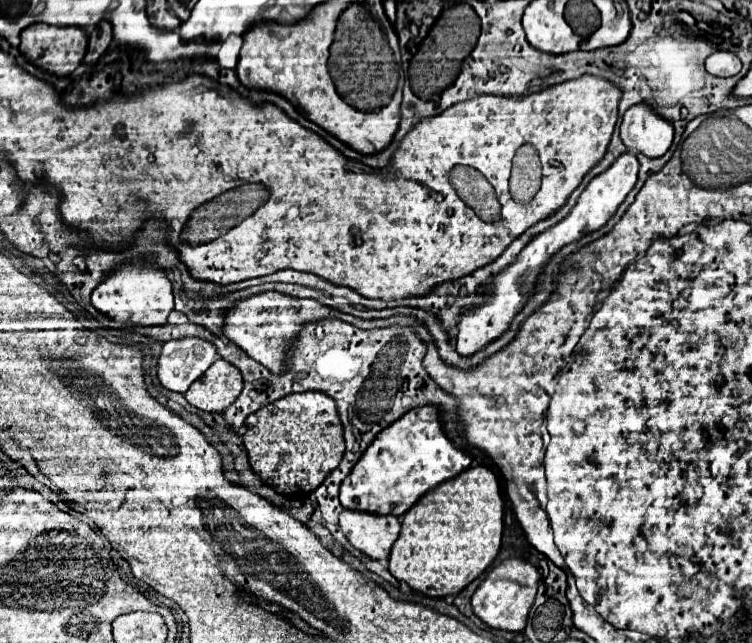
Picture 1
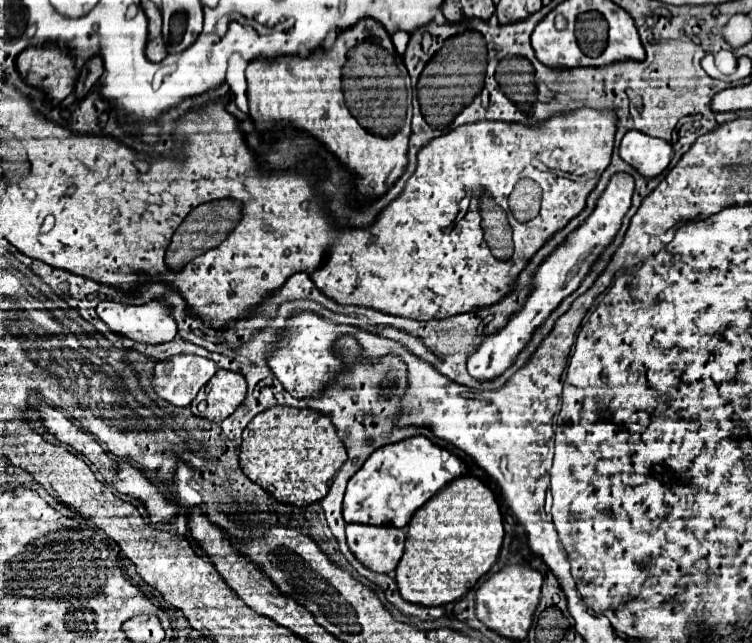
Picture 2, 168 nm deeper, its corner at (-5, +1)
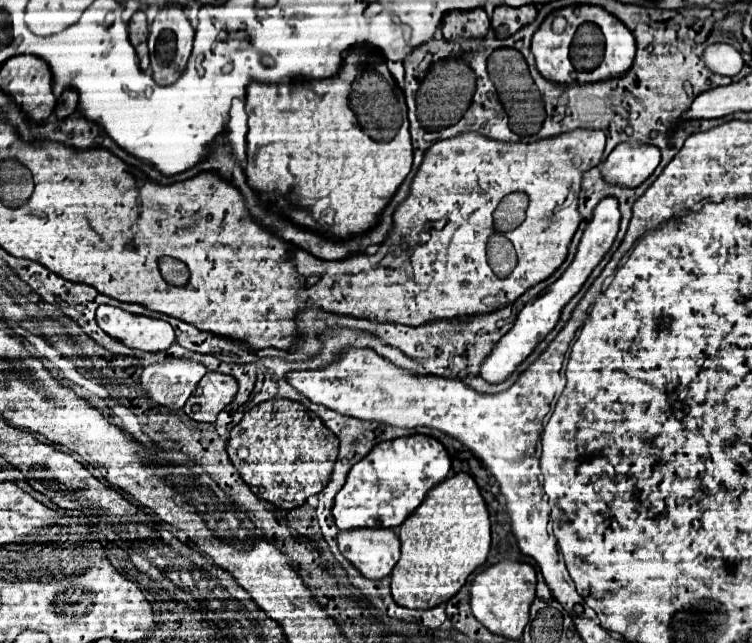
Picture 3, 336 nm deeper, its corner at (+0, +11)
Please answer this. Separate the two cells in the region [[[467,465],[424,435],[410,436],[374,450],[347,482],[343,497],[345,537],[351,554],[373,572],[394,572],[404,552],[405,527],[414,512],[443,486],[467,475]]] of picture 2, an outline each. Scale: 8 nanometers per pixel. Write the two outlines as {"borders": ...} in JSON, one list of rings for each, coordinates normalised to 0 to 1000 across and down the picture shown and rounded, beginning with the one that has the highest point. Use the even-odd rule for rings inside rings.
{"borders":[[[[552,677],[501,697],[461,750],[456,773],[459,813],[541,820],[551,796],[589,756],[621,739],[622,722],[576,691],[564,677]]],[[[461,813],[459,835],[467,862],[487,883],[516,894],[536,865],[540,827],[539,820]]]]}

